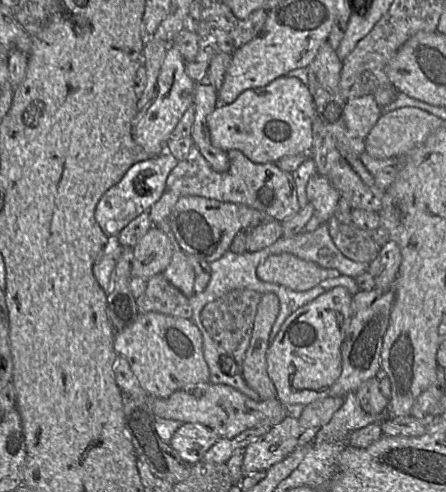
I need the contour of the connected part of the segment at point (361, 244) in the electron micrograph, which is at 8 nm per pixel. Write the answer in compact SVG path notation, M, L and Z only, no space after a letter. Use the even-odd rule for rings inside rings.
M341 196L333 215L326 222L329 234L345 257L370 264L389 240L388 233L381 226L372 230L356 227L351 219L351 209L347 200Z

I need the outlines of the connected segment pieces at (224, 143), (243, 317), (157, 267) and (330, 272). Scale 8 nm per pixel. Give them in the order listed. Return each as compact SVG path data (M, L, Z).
M287 75L269 84L243 91L230 104L218 105L207 117L210 140L225 152L237 150L254 163L277 162L283 157L308 153L313 145L313 97L307 85Z
M236 289L208 303L201 311L200 319L203 327L220 348L222 369L225 373L241 375L243 359L250 343L261 296L262 294L254 290Z
M153 226L132 250L131 277L148 280L162 274L167 268L173 255L174 244L167 234Z
M290 253L268 256L259 263L256 274L262 281L283 285L295 291L306 291L323 280L340 276L340 272L334 268L323 268Z

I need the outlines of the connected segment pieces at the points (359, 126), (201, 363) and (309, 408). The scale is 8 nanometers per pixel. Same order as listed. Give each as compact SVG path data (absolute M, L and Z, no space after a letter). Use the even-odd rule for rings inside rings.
M373 95L348 100L344 106L346 128L351 135L364 140L382 113Z
M155 312L138 315L132 325L115 333L113 346L118 357L128 361L140 386L151 396L168 398L176 391L192 390L209 382L202 334L190 319Z
M328 396L303 406L298 412L300 425L298 446L309 445L317 431L330 421L343 403L343 396Z

